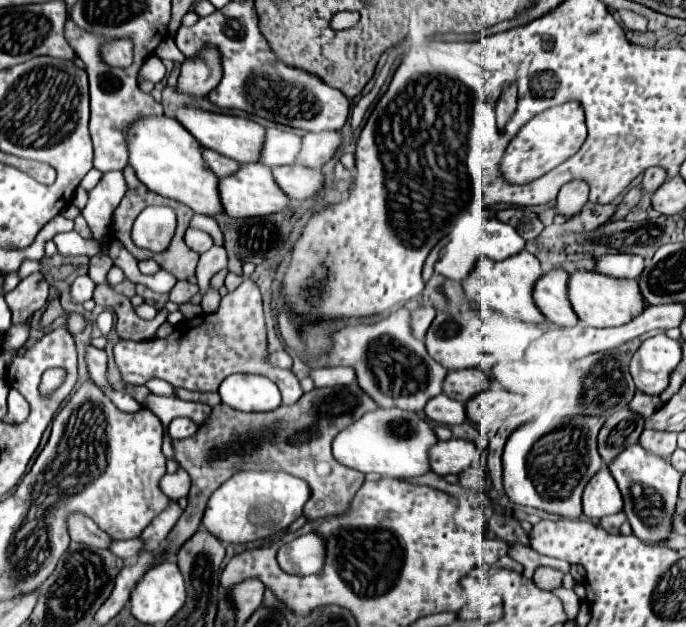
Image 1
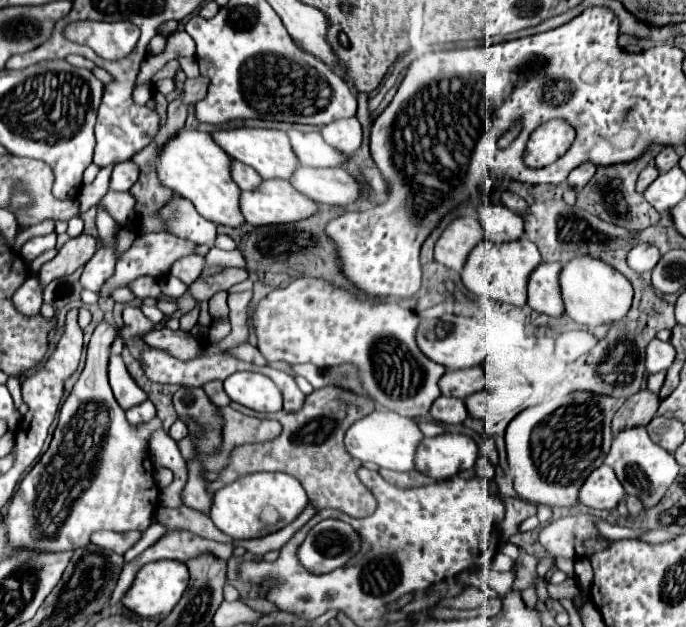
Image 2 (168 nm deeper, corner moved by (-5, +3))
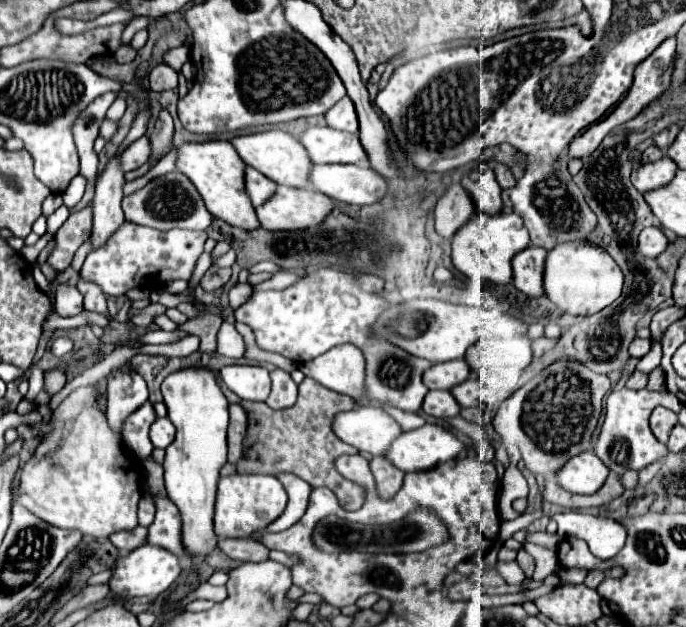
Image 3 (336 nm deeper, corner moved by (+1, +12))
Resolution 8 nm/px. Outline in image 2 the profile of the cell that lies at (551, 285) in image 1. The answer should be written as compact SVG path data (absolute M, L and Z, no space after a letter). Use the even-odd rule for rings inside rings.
M540 263L528 277L528 305L544 315L560 317L564 313L564 303L560 297L560 277L562 263Z

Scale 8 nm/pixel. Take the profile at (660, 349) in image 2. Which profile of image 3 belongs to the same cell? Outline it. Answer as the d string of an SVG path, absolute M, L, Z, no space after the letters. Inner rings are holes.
M634 338L634 342L630 344L630 356L636 356L636 358L642 358L650 352L650 346L652 346L652 340L644 340L644 338Z

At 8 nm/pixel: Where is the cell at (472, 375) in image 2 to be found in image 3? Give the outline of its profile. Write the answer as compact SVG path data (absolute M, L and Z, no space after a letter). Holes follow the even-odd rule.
M464 358L450 360L442 364L434 364L424 372L424 384L430 390L452 390L470 378L470 366Z

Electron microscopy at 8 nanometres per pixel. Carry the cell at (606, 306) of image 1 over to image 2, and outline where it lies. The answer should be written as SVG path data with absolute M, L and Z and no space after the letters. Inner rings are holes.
M582 255L570 259L560 271L560 293L564 301L564 313L584 327L598 327L618 321L628 313L632 305L632 285L630 281L618 273L612 265L602 259Z

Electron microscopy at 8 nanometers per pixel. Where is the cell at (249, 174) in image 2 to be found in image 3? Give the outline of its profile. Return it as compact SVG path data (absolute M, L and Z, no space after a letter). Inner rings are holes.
M248 166L244 170L244 184L246 184L246 192L254 206L260 206L262 202L266 202L276 190L274 182L266 180L266 176L262 176L258 170L248 168Z

